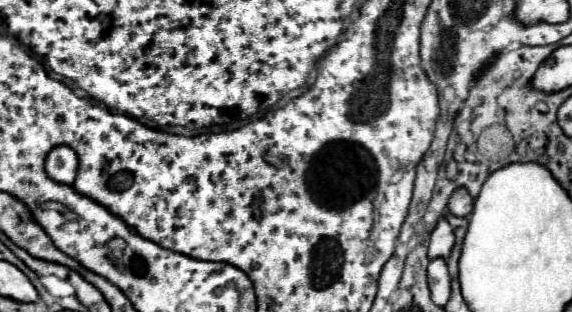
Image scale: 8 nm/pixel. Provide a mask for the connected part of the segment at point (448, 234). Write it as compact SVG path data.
M441 218L441 222L437 222L437 226L429 238L429 258L431 260L433 258L447 258L451 254L453 244L455 244L453 228L449 226L449 222L445 218Z

